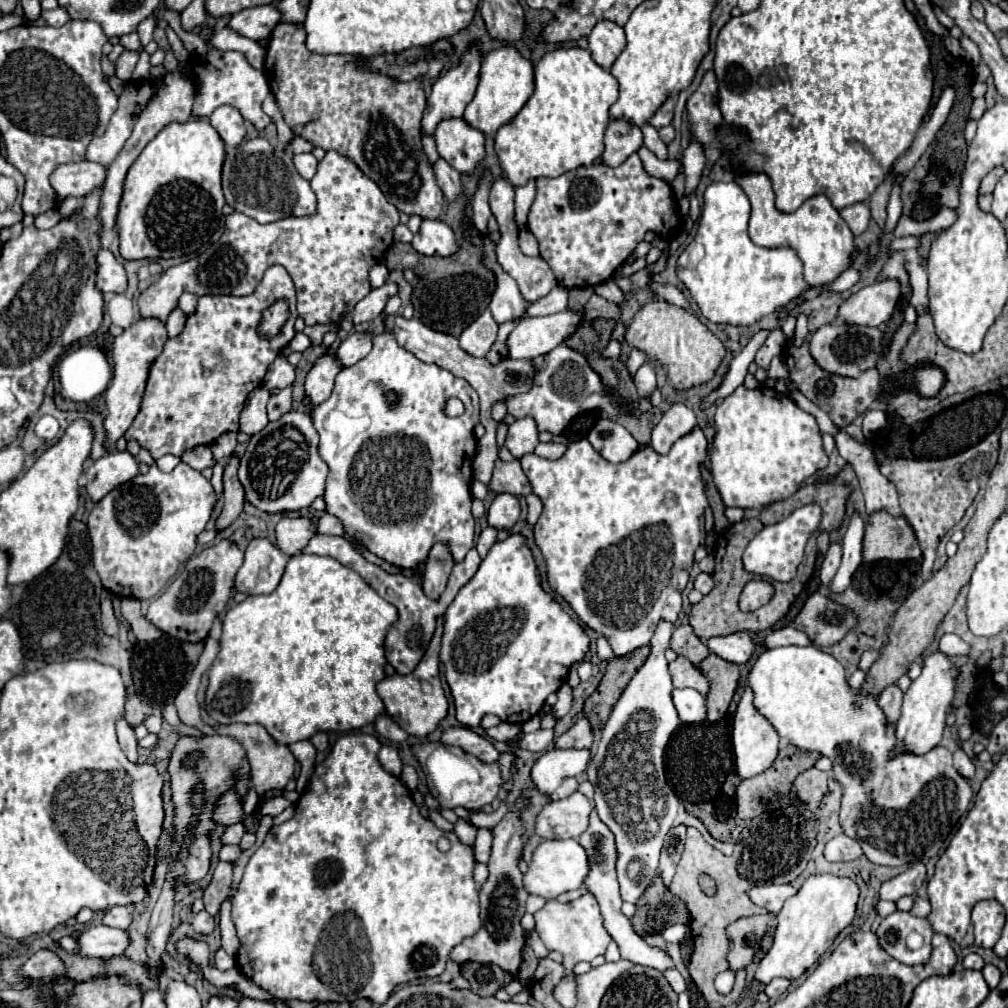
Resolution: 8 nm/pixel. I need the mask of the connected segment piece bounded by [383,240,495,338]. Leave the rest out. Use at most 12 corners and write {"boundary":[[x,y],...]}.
{"boundary":[[393,242],[389,270],[419,282],[415,318],[459,338],[487,310],[495,276],[479,246],[423,256]]}

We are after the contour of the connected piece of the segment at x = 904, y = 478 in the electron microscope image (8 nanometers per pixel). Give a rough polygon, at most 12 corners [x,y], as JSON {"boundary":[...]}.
{"boundary":[[999,438],[941,460],[895,458],[905,520],[929,576],[941,538],[997,464]]}

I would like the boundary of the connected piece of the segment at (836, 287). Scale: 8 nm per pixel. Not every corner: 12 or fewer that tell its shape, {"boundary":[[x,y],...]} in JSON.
{"boundary":[[845,270],[829,284],[831,292],[845,292],[859,282],[859,270]]}

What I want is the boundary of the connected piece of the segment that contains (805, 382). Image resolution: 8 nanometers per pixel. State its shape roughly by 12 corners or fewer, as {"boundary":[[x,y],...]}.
{"boundary":[[807,340],[785,352],[789,380],[837,428],[879,394],[877,368],[859,378],[827,374]]}

